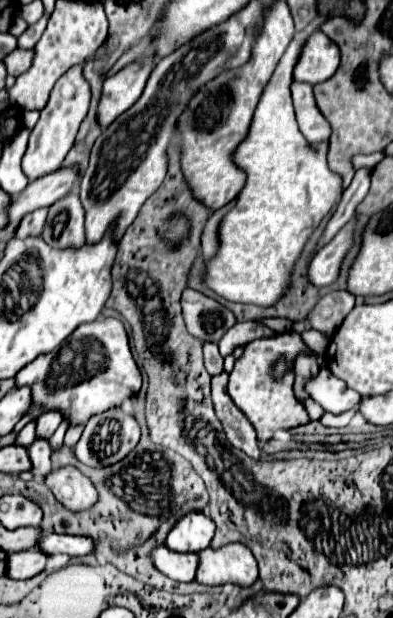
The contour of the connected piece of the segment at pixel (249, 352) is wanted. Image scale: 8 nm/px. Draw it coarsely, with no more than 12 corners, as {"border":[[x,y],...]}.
{"border":[[289,330],[249,342],[229,396],[261,444],[311,422],[293,394],[293,366],[309,354]]}

